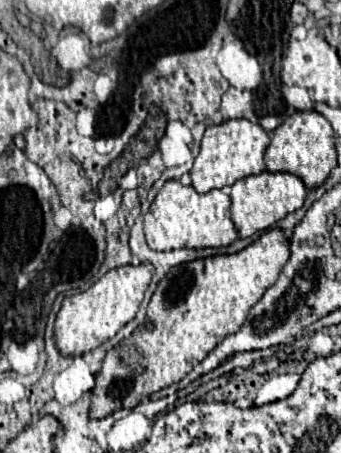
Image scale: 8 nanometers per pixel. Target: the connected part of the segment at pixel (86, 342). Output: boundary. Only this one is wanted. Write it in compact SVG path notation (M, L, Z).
M126 264L114 270L108 270L100 280L96 280L86 292L66 296L60 312L56 314L56 346L64 356L82 356L106 340L110 340L122 326L126 326L138 312L144 292L150 284L154 266L144 264Z

